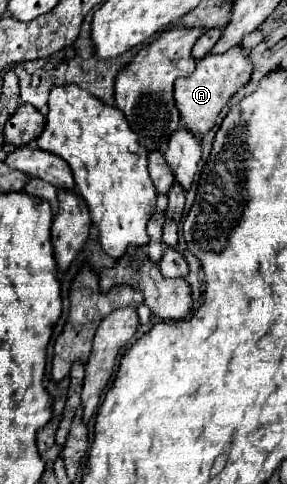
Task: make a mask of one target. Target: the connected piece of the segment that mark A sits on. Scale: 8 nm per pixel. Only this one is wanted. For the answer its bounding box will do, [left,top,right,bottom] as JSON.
[174,45,254,137]

